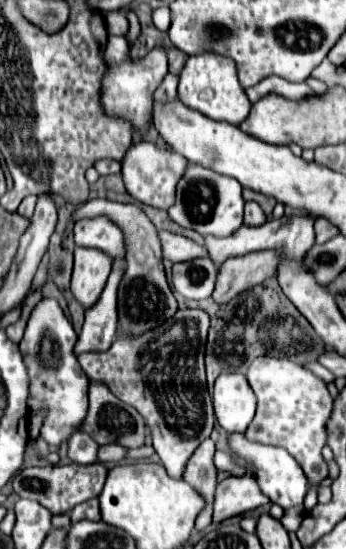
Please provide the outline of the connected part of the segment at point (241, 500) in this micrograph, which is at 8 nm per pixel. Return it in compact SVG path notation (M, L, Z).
M248 468L248 472L240 478L226 478L216 488L216 500L214 500L214 522L222 522L226 518L244 514L248 510L254 510L262 504L268 504L268 496L260 494L260 488L256 484L254 472Z

